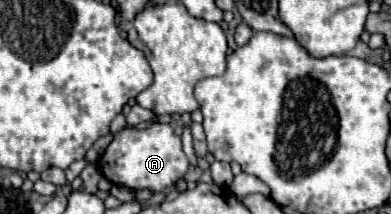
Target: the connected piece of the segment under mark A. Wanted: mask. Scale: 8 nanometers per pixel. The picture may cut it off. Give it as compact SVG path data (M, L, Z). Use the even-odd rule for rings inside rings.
M154 123L148 129L136 129L136 127L124 127L118 131L112 139L112 143L106 147L106 151L100 155L100 169L102 175L114 183L122 185L132 191L152 191L162 193L168 187L174 187L180 177L188 171L188 159L182 151L180 137L174 135L172 125Z

